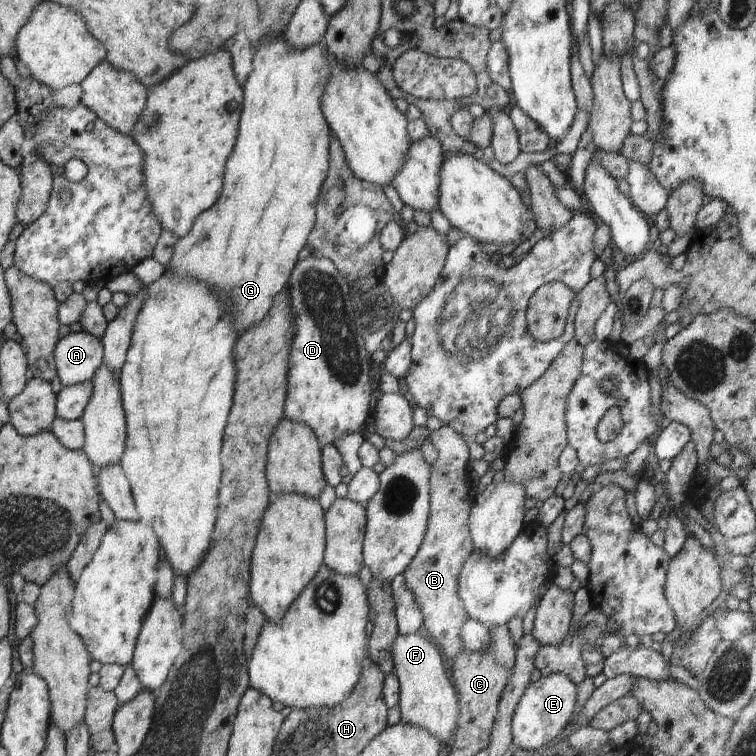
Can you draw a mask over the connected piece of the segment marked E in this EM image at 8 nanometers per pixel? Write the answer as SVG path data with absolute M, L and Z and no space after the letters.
M549 674L531 682L522 693L512 715L512 743L514 748L522 750L538 750L548 746L558 738L562 730L576 716L577 685L563 674Z

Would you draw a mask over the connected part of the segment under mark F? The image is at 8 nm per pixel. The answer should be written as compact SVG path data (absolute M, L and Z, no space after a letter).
M423 631L407 635L399 632L391 644L395 677L399 680L399 707L401 720L411 725L424 727L440 742L441 746L456 732L460 714L458 697L450 684L440 649Z

